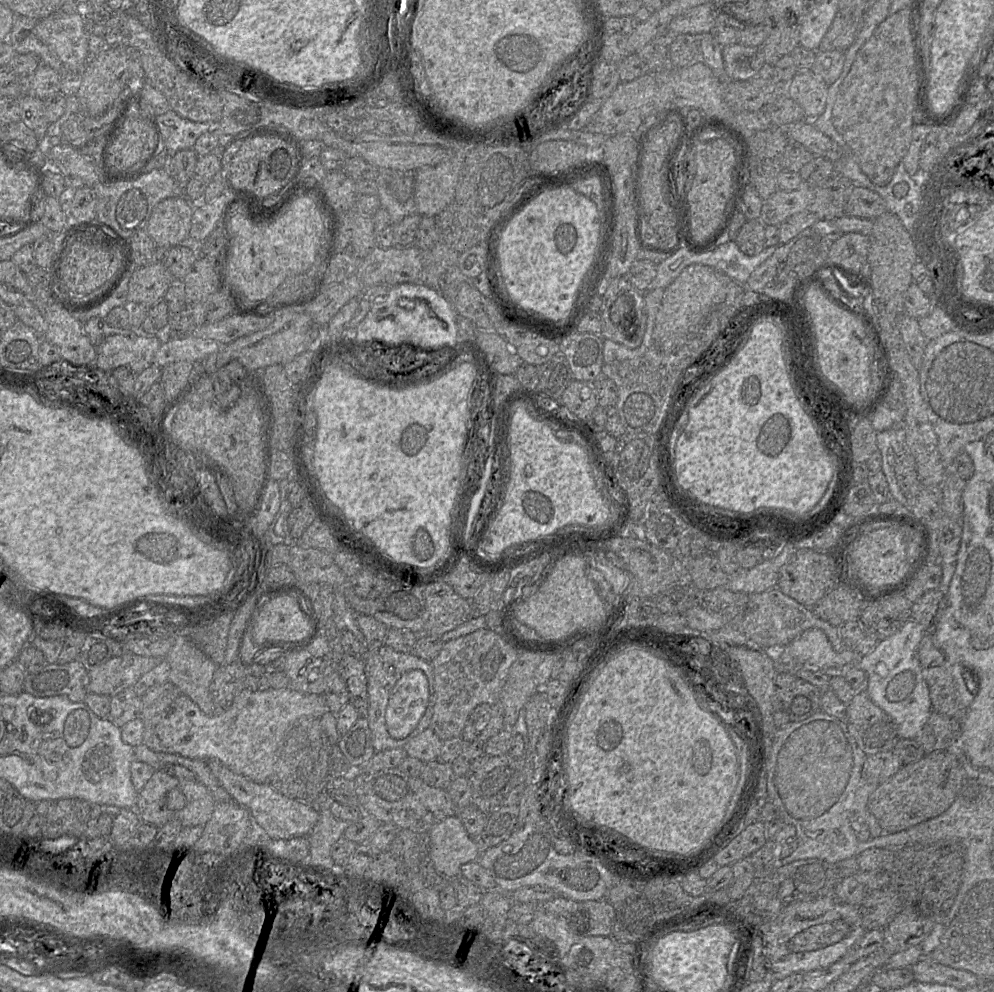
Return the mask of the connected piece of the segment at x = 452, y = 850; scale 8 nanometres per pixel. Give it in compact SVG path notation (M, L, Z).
M458 815L443 819L428 833L431 835L431 862L436 871L446 876L460 876L464 864L478 860L480 848Z

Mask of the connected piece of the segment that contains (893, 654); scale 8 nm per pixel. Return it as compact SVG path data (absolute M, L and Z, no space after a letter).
M910 618L896 633L880 640L870 653L860 657L857 662L857 667L868 677L866 693L894 720L901 739L916 739L933 711L929 688L918 659L923 627Z

